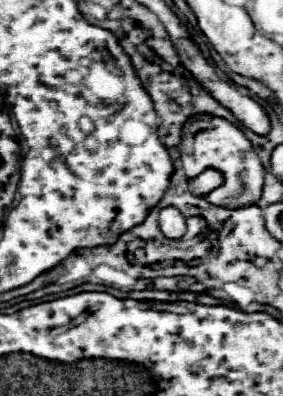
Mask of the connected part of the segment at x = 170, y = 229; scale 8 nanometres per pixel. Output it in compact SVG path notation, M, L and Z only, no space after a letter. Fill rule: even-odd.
M170 207L160 211L160 229L168 239L180 239L186 233L186 223L180 213L170 213Z

